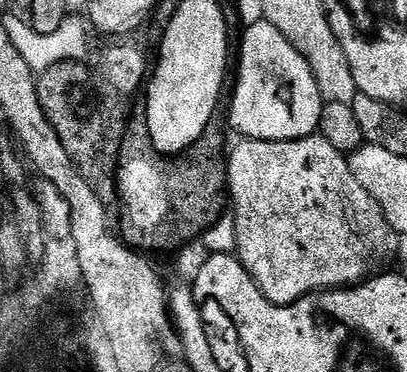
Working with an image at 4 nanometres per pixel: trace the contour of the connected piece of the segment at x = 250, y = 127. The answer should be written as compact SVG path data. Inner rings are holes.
M268 20L245 26L244 32L242 62L238 65L238 86L234 89L234 102L230 105L229 124L234 124L242 132L241 136L251 141L295 141L317 134L324 98L304 55L300 55L300 51L296 51L296 47L292 47L292 43L288 43L288 39L280 35L280 31L276 31Z

